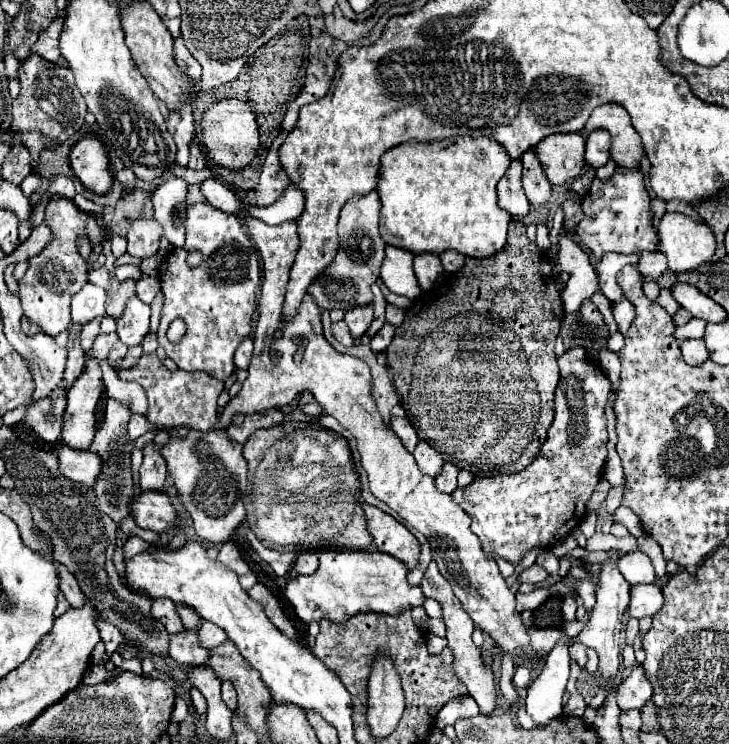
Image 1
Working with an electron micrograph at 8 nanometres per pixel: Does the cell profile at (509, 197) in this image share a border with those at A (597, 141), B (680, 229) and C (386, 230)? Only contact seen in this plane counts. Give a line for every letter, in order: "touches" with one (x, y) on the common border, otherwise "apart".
A: apart
B: apart
C: touches (496, 193)

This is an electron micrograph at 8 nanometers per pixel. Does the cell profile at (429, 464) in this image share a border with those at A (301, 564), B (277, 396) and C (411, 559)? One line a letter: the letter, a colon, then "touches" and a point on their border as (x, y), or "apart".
A: apart
B: touches (419, 466)
C: apart

